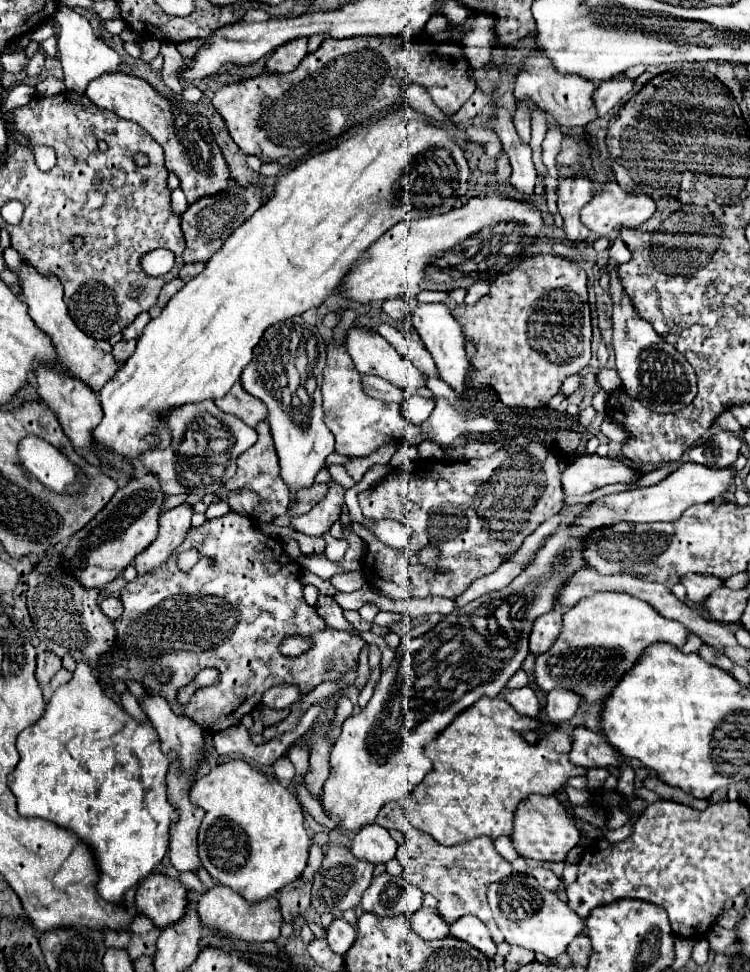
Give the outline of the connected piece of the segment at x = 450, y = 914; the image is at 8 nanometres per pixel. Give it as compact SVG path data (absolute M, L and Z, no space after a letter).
M390 801L386 803L378 817L376 823L388 829L398 829L404 833L404 845L398 847L398 861L404 867L404 879L410 881L414 887L418 887L422 893L430 893L438 899L438 913L448 921L456 921L462 915L476 915L480 917L490 933L492 940L498 944L503 942L504 936L498 929L494 919L492 919L492 911L488 907L486 901L486 889L492 881L500 881L504 877L508 877L512 873L512 865L494 849L494 841L490 837L476 837L472 841L454 845L454 847L444 847L438 841L434 841L434 837L430 837L428 833L422 833L418 829L414 829L406 819L404 819L404 809L398 801Z

